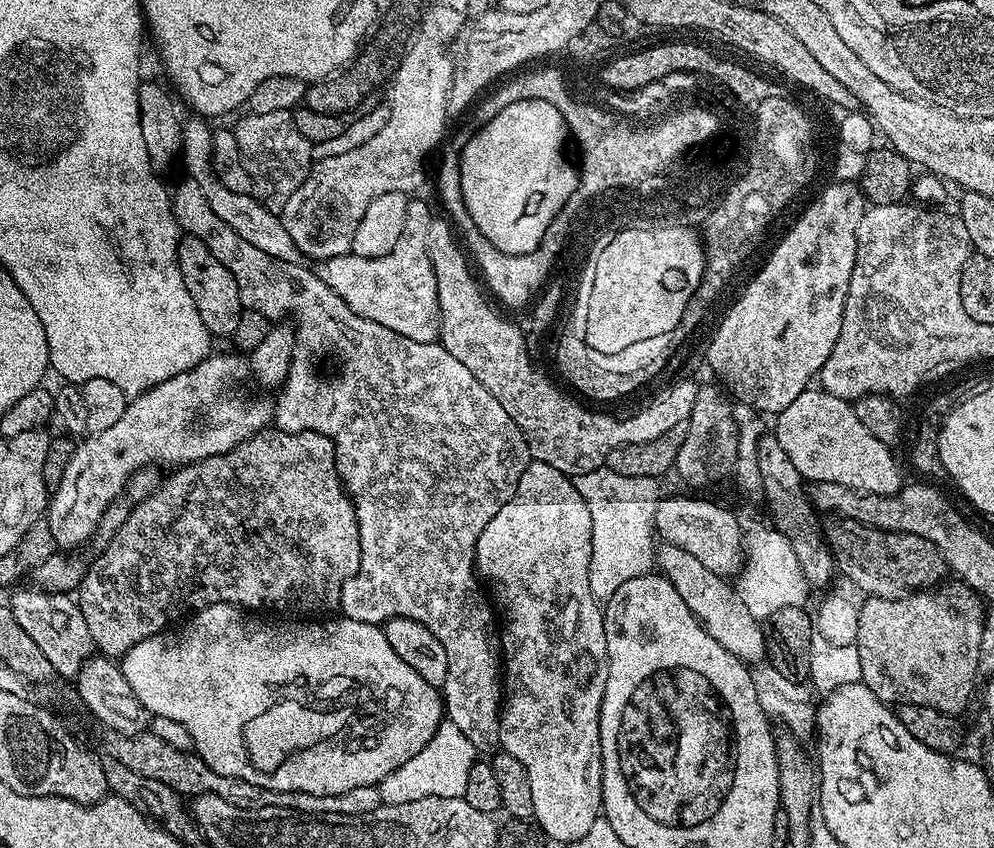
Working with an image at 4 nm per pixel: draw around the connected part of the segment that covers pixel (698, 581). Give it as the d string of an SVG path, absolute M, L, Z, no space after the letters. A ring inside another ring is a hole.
M661 543L654 552L654 564L660 575L664 576L678 590L682 602L694 614L694 618L704 625L706 634L718 642L730 654L734 654L739 660L743 660L749 666L755 666L761 659L765 659L764 630L761 621L750 614L746 602L735 590L735 587L725 577L714 574L714 570L702 566L698 558L693 558L687 550L678 550L678 546Z

